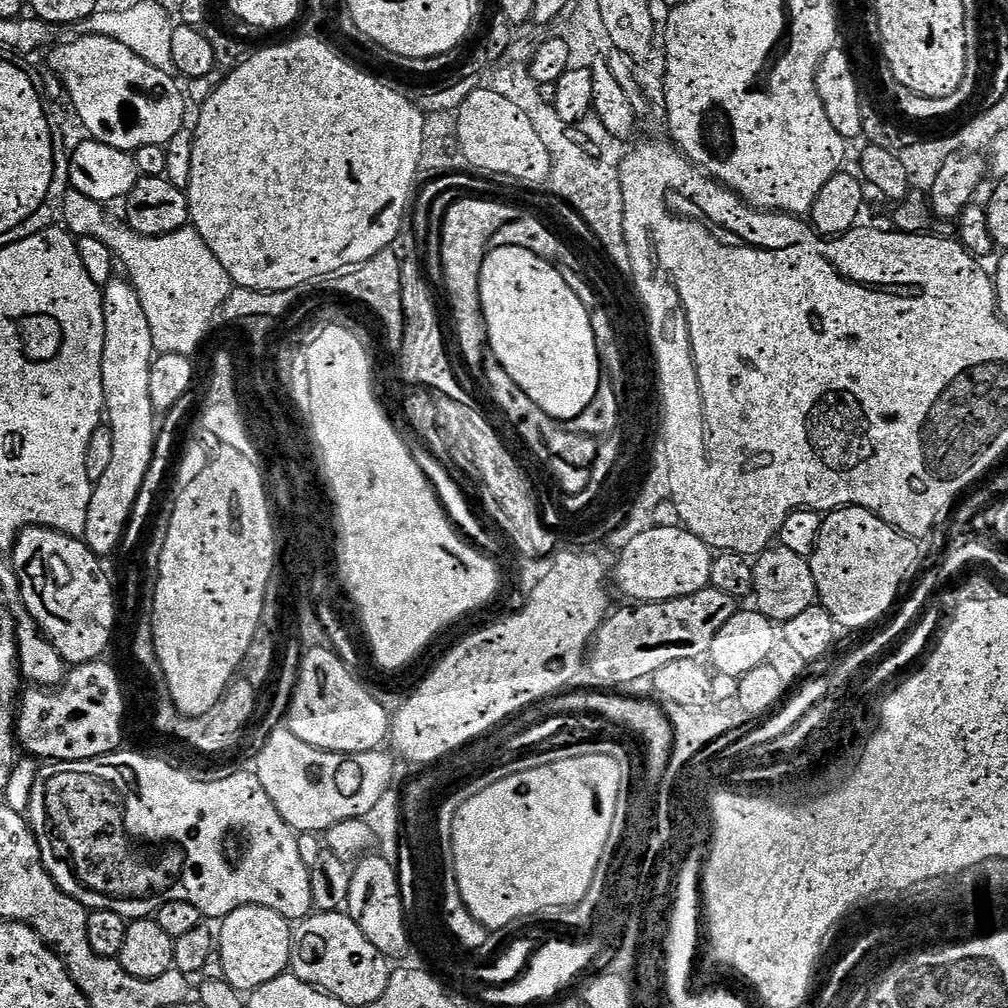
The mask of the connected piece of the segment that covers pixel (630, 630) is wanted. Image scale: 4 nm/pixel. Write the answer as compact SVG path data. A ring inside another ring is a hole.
M709 586L698 590L698 594L686 594L682 598L653 604L637 603L632 608L620 608L617 612L615 609L604 617L600 629L596 631L586 668L600 683L597 685L620 690L623 684L632 684L643 676L644 679L650 678L662 670L662 666L674 662L674 658L701 659L714 642L718 630L722 630L722 626L734 618L738 600Z

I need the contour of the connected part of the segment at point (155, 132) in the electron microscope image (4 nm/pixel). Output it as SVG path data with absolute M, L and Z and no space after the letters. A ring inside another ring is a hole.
M78 36L74 40L57 43L47 56L49 66L60 75L60 84L73 99L78 118L85 123L86 128L96 134L99 133L99 122L106 118L110 123L111 132L103 133L100 138L106 146L114 146L120 152L135 154L142 146L167 146L171 139L185 128L184 92L176 85L177 77L173 73L150 66L150 62L138 58L138 54L130 50L130 46L122 46L122 42L114 42L114 38L105 36Z

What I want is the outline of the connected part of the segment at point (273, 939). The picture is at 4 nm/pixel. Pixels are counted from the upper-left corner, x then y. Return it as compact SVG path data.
M247 904L219 921L218 964L229 987L241 994L254 991L289 971L292 962L293 925L282 914L269 908Z

